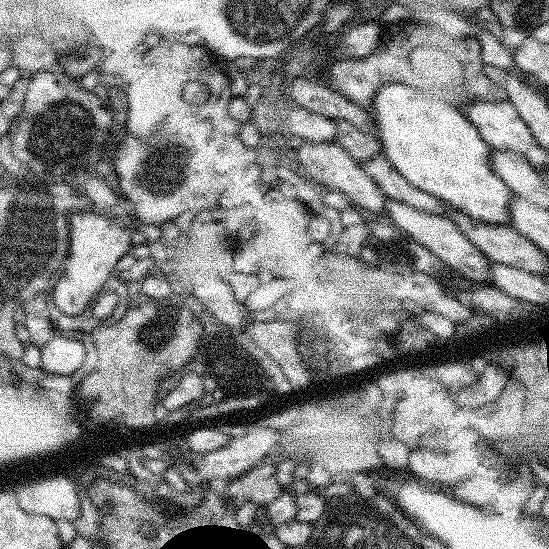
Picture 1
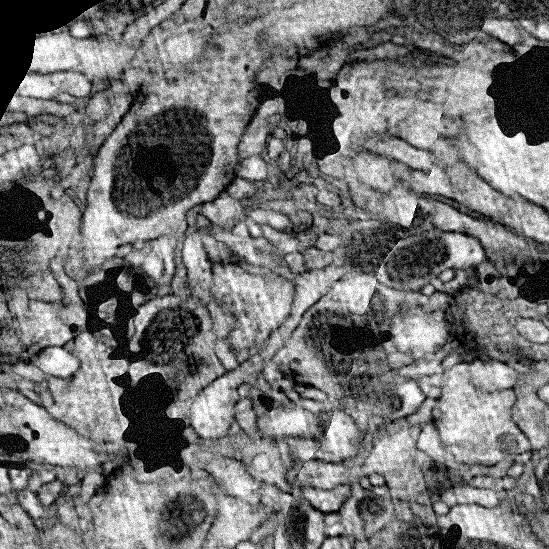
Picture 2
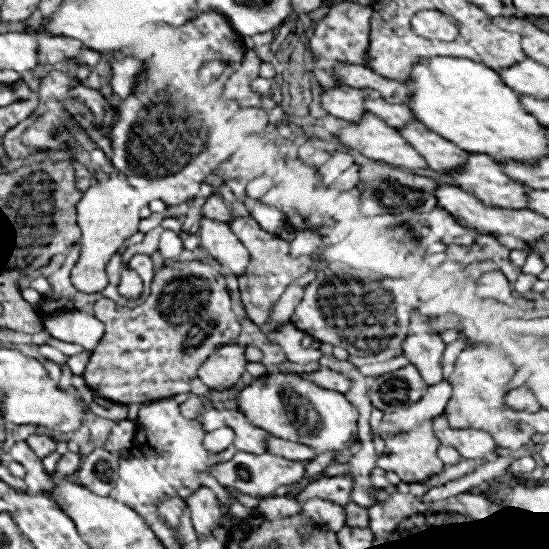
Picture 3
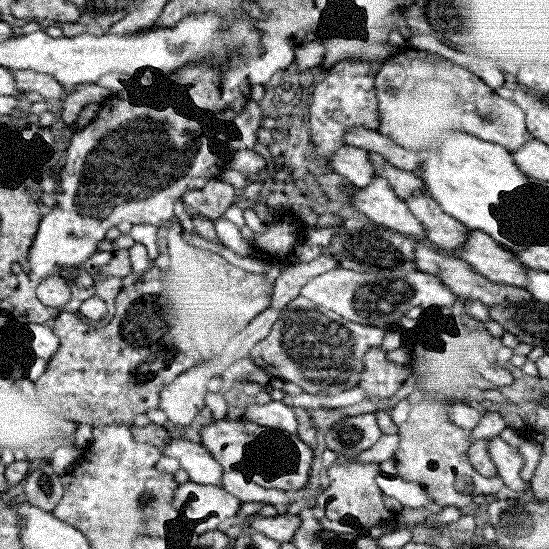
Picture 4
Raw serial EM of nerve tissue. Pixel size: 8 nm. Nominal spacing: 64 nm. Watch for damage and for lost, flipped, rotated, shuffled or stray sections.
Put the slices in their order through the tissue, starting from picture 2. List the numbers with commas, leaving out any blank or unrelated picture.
2, 4, 3, 1

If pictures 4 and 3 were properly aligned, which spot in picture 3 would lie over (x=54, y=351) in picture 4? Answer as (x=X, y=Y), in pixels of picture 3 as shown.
(x=95, y=338)

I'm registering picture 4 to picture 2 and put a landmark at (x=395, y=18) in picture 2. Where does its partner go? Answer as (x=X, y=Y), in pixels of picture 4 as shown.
(x=393, y=18)

